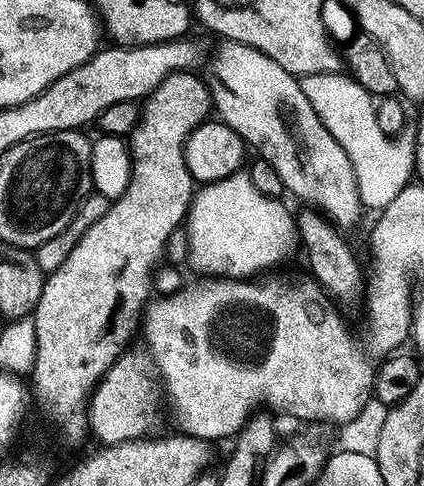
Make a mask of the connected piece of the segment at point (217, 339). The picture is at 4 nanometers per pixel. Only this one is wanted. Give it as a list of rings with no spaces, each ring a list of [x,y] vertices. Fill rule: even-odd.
[[[204,277],[196,281],[200,283],[194,284],[193,287],[184,285],[172,295],[160,295],[153,298],[144,309],[142,335],[144,331],[145,345],[143,344],[143,346],[150,356],[155,374],[162,380],[162,391],[166,396],[166,403],[168,399],[173,413],[176,414],[176,423],[180,426],[177,428],[183,434],[209,441],[224,439],[227,435],[228,438],[235,436],[236,432],[243,427],[244,422],[252,418],[254,412],[259,408],[256,407],[259,403],[264,406],[261,408],[272,413],[281,411],[282,414],[293,415],[296,419],[333,419],[336,425],[341,425],[358,416],[368,399],[373,398],[377,368],[368,360],[367,353],[356,344],[356,339],[348,332],[347,325],[340,320],[340,315],[336,312],[337,304],[329,298],[324,288],[308,277],[301,283],[283,283],[280,279],[260,278],[264,277]]]

